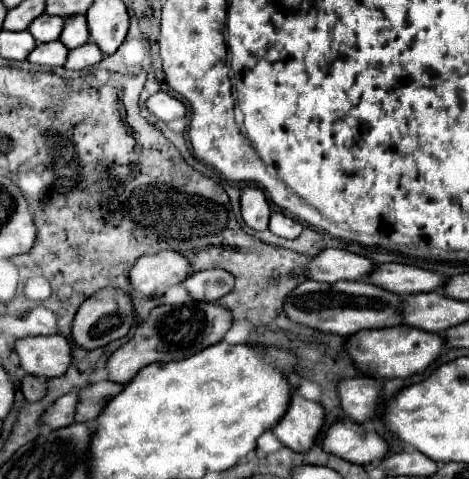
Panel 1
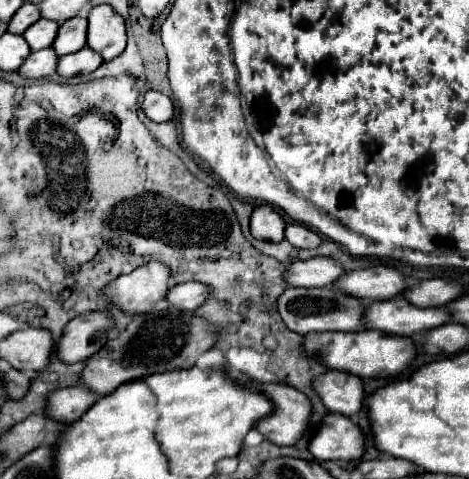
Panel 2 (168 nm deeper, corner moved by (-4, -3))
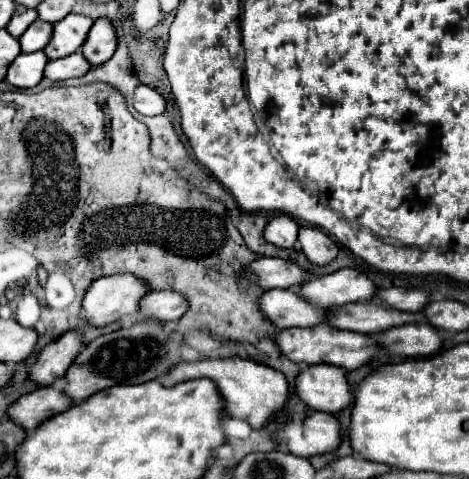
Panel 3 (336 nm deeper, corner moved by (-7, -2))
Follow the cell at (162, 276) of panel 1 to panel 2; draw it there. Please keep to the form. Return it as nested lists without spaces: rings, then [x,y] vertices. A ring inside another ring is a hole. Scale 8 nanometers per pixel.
[[[149,261],[105,287],[113,305],[125,313],[149,313],[171,287],[171,271],[165,263]]]

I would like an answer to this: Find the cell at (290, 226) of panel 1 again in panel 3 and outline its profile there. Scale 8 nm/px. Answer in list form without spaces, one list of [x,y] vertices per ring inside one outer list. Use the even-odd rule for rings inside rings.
[[[300,228],[298,240],[302,244],[302,252],[312,264],[326,266],[338,256],[338,246],[318,228]]]

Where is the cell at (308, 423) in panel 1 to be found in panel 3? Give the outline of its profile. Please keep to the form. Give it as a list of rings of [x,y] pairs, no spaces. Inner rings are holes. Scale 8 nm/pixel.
[[[234,356],[234,358],[202,358],[196,362],[178,362],[178,366],[172,366],[172,370],[168,370],[168,374],[160,376],[160,382],[162,382],[162,386],[170,388],[180,382],[196,380],[196,378],[210,378],[222,396],[224,412],[228,412],[228,416],[232,416],[232,418],[246,420],[252,428],[262,428],[276,410],[282,410],[282,406],[286,404],[286,398],[288,398],[288,382],[282,372],[278,372],[270,366],[262,366],[254,360],[238,358],[238,356]]]

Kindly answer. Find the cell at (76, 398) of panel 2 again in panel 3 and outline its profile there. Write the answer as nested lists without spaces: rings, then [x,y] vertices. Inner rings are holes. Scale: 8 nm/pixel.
[[[46,386],[46,388],[36,388],[34,392],[24,394],[20,396],[20,400],[12,402],[12,406],[8,406],[6,418],[16,422],[22,430],[30,434],[40,422],[68,410],[70,406],[72,400],[64,392]]]

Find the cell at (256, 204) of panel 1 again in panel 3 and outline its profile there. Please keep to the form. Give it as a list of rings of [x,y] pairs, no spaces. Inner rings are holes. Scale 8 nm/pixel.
[[[278,216],[268,222],[264,238],[278,248],[294,248],[298,242],[298,230],[300,230],[298,222],[294,222],[288,216]]]

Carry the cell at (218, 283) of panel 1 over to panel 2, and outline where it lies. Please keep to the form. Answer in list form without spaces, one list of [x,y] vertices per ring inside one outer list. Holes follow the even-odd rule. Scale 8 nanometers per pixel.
[[[187,281],[187,283],[173,285],[165,299],[171,307],[177,307],[181,311],[195,311],[205,303],[205,299],[209,299],[209,295],[211,291],[209,287],[205,287],[205,283]]]

